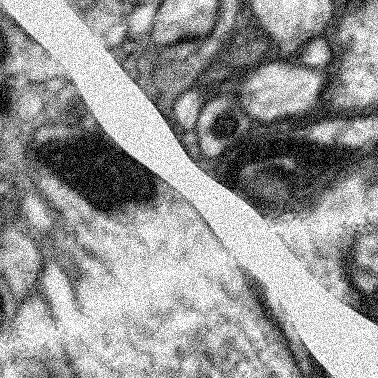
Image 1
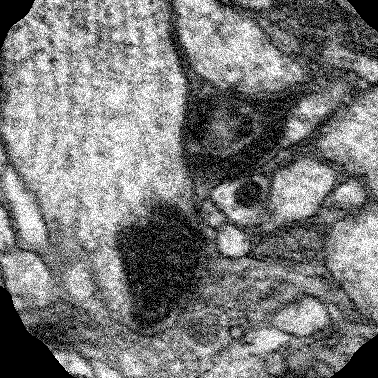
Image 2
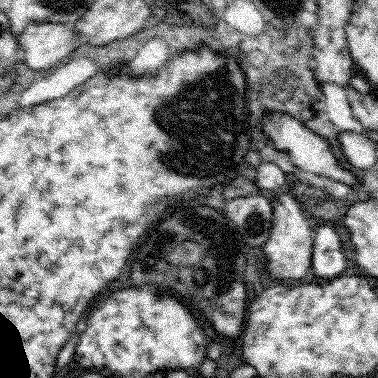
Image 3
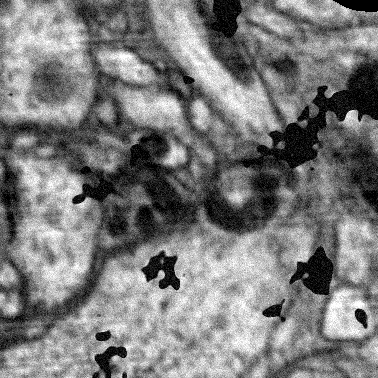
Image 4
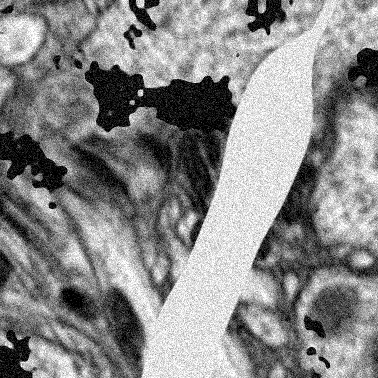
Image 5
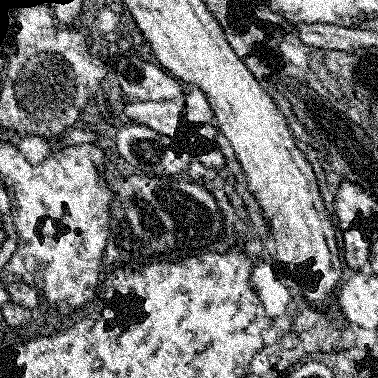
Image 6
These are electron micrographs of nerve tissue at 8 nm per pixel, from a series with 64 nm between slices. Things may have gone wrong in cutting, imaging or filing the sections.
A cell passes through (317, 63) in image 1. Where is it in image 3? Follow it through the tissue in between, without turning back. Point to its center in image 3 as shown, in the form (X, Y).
(329, 262)

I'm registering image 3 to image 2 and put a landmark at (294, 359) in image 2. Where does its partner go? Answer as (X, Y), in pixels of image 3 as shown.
(369, 109)

